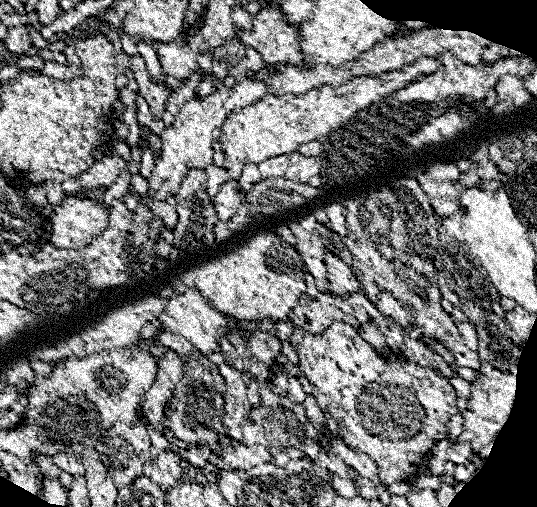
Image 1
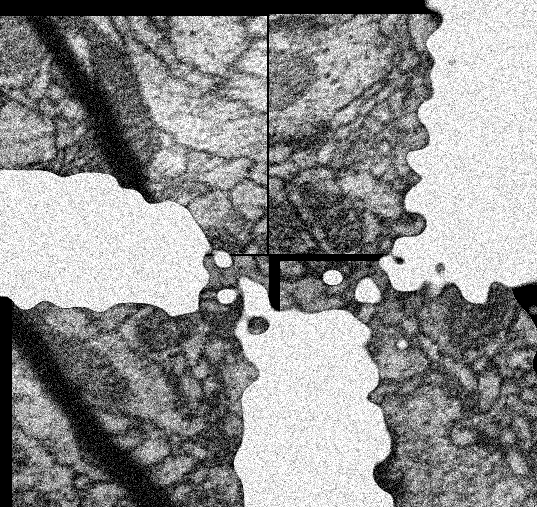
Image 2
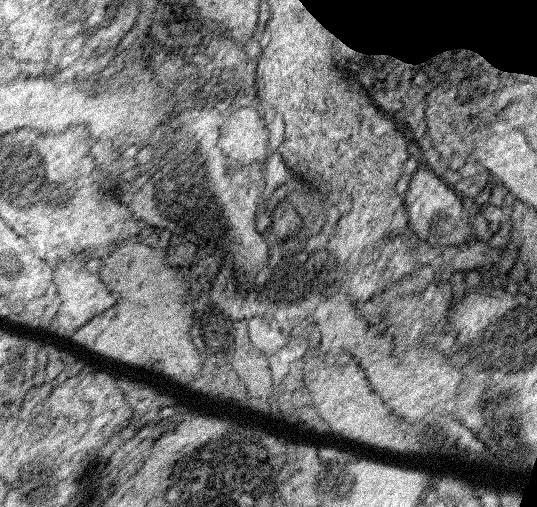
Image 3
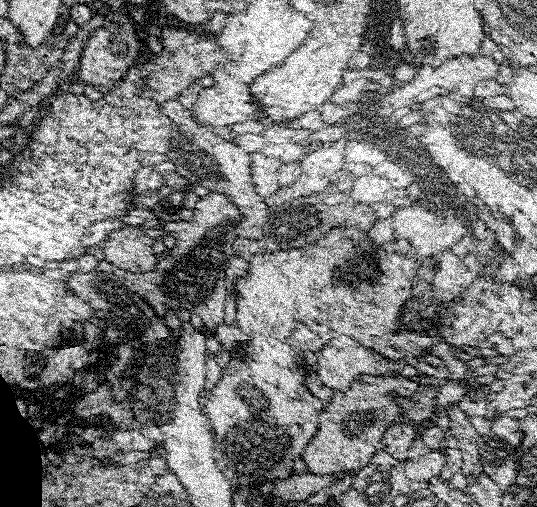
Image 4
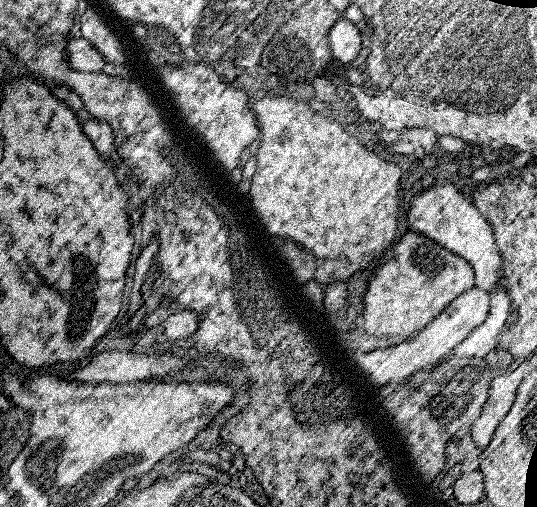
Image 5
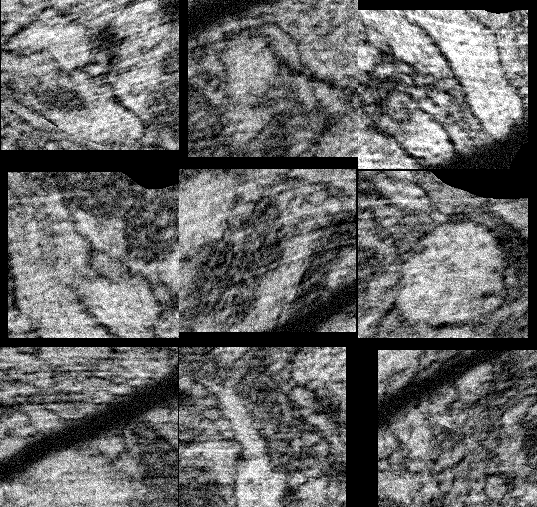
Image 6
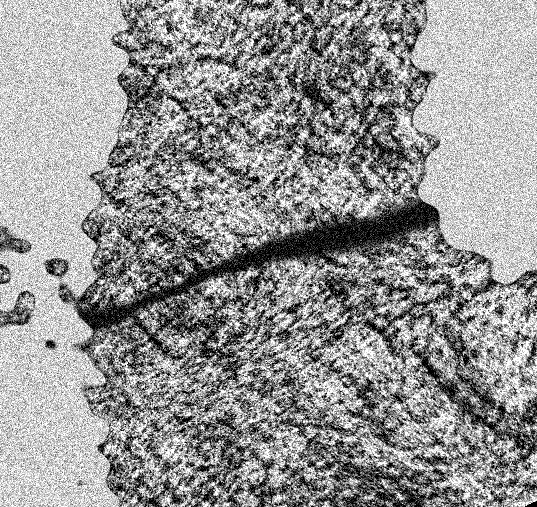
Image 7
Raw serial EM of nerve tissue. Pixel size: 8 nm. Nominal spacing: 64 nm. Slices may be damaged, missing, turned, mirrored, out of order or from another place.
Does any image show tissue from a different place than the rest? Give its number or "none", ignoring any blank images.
5

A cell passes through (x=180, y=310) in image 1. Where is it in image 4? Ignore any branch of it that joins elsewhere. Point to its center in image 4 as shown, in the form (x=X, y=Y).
(x=346, y=357)

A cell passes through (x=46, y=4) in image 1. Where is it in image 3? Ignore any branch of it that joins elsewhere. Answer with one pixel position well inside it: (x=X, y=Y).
(x=390, y=100)

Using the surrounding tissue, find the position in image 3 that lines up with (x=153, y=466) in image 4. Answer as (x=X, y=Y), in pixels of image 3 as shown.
(x=38, y=63)

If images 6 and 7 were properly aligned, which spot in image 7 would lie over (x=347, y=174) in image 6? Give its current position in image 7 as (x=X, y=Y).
(x=412, y=280)

